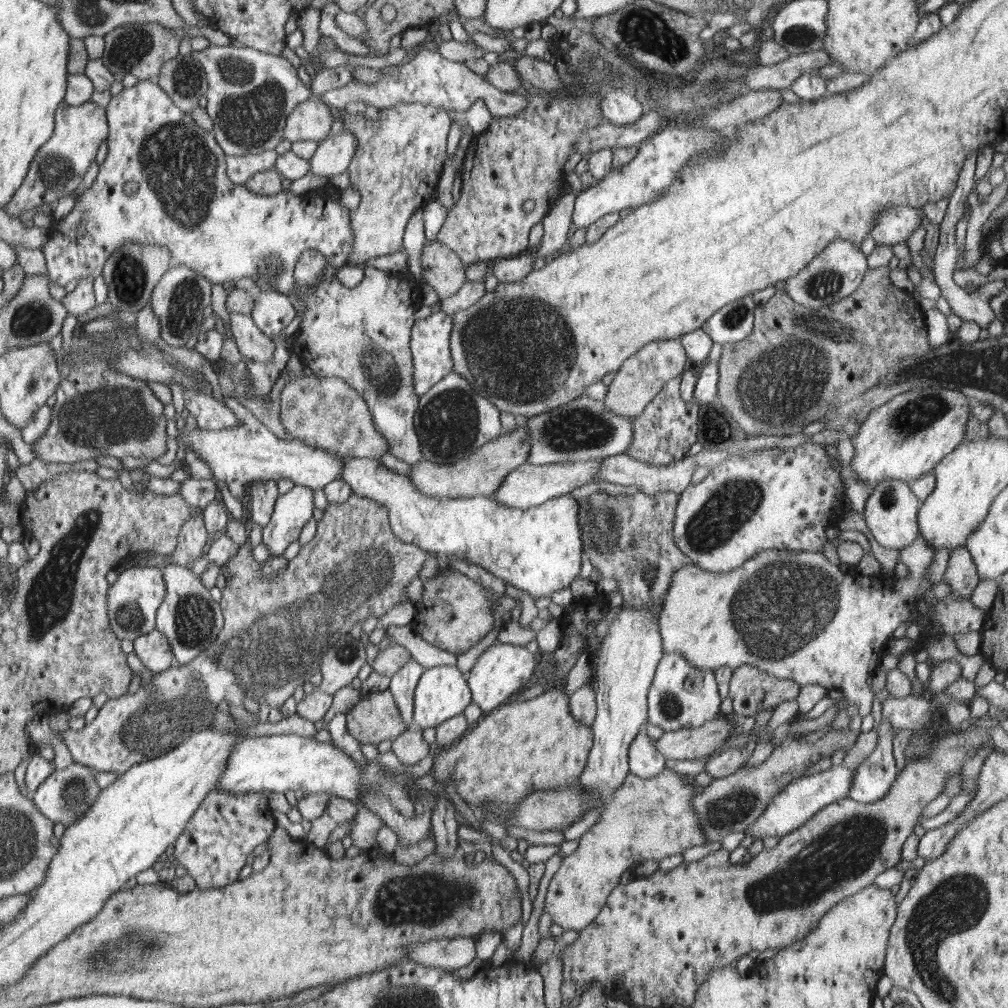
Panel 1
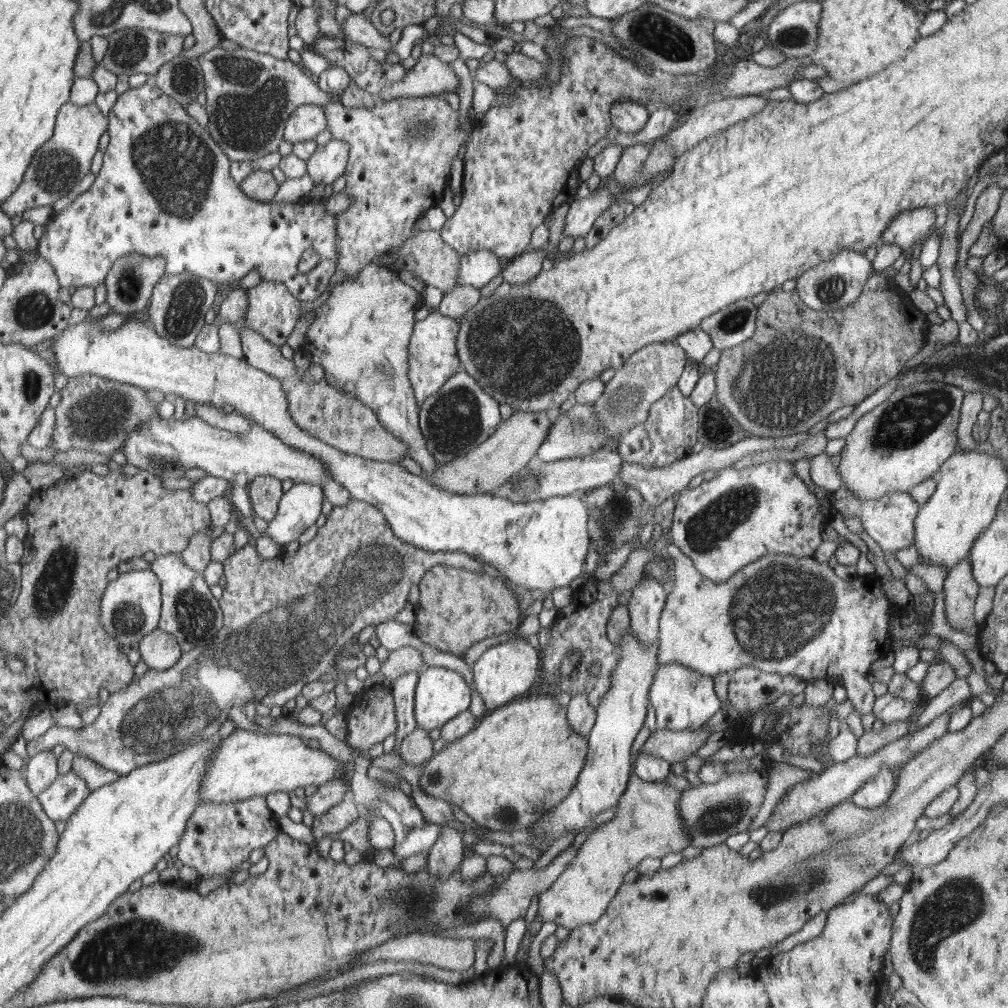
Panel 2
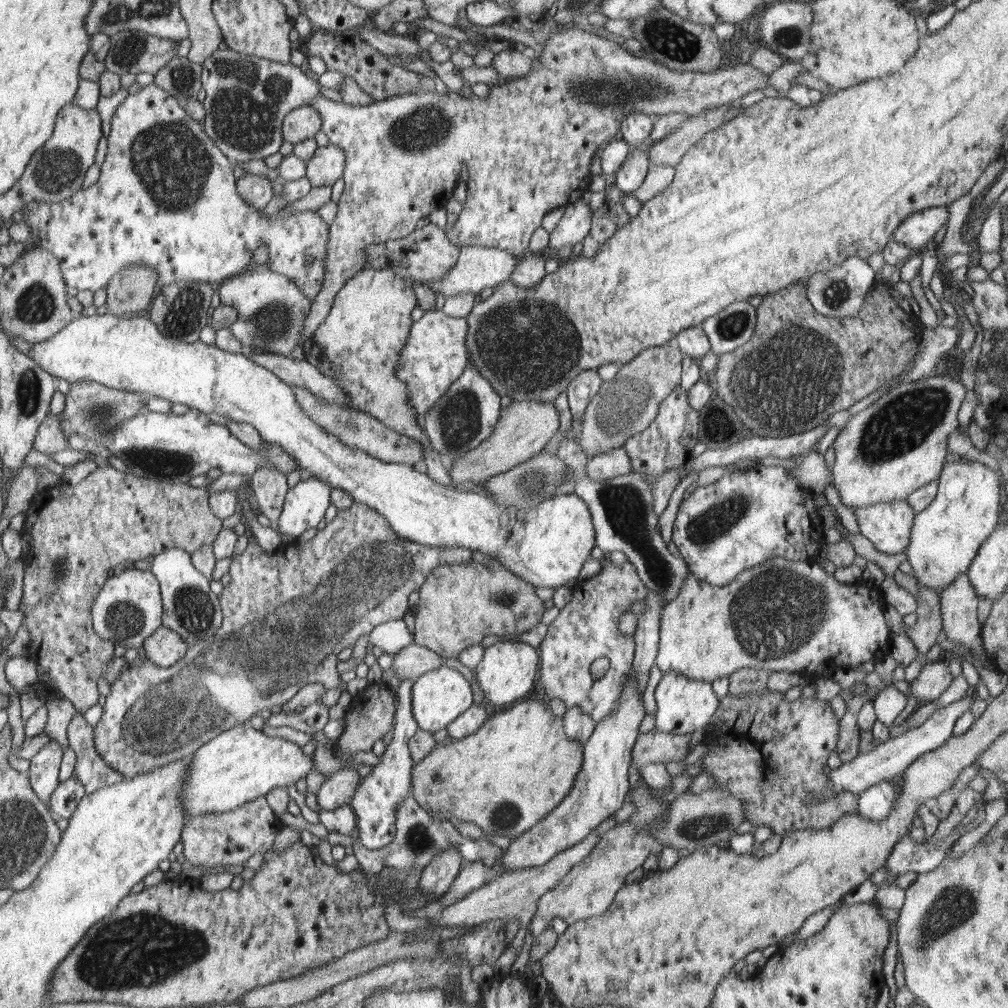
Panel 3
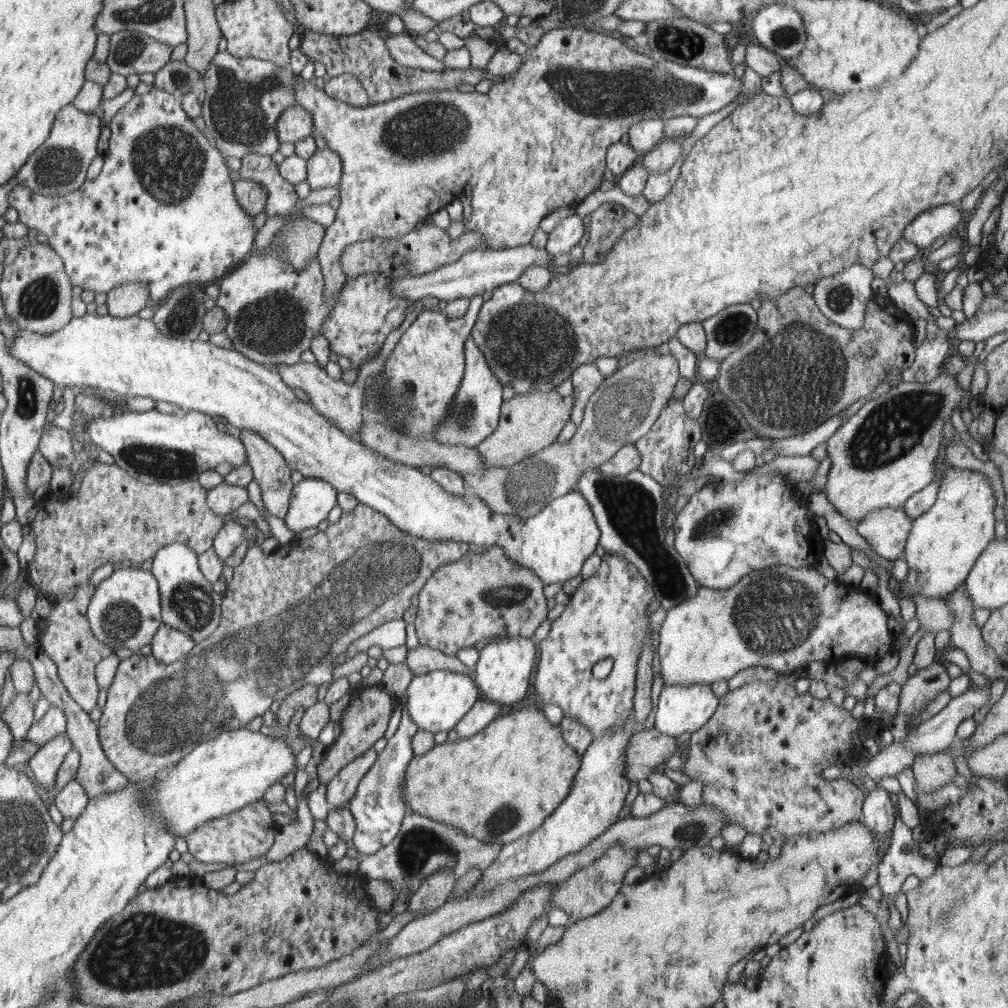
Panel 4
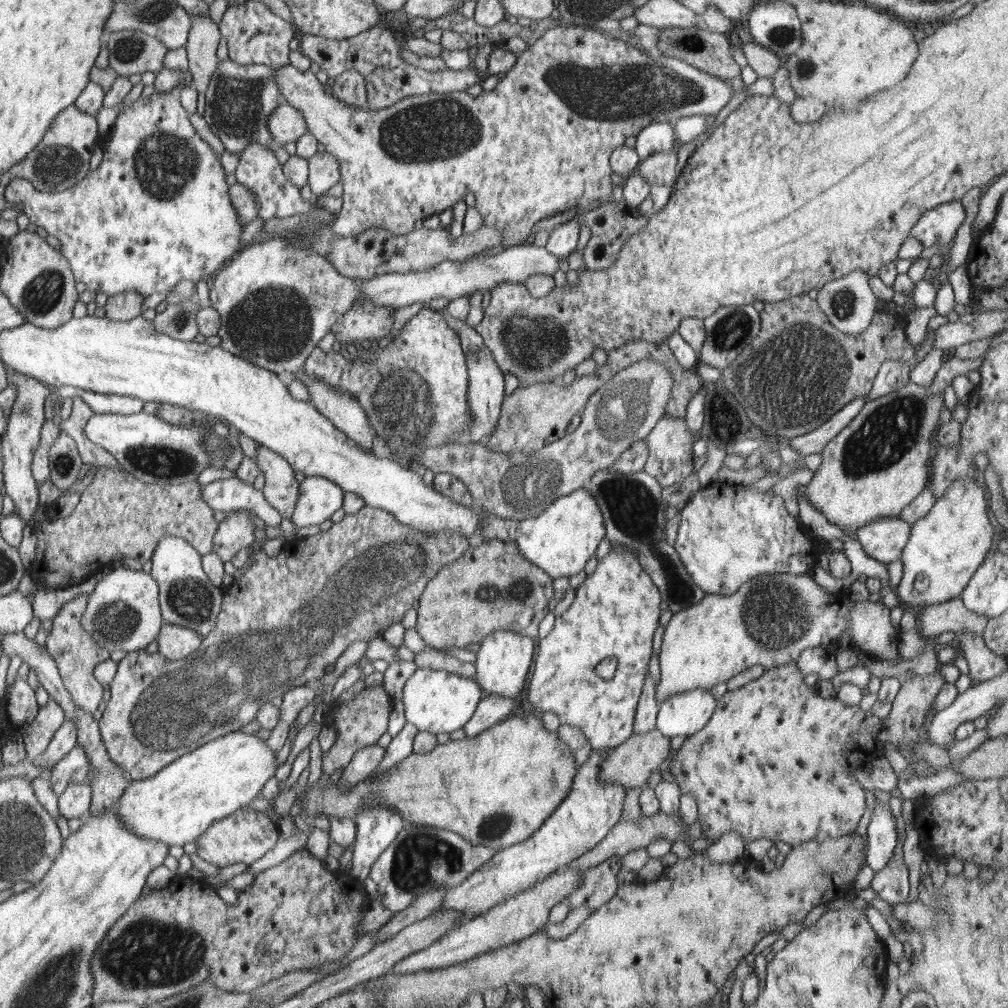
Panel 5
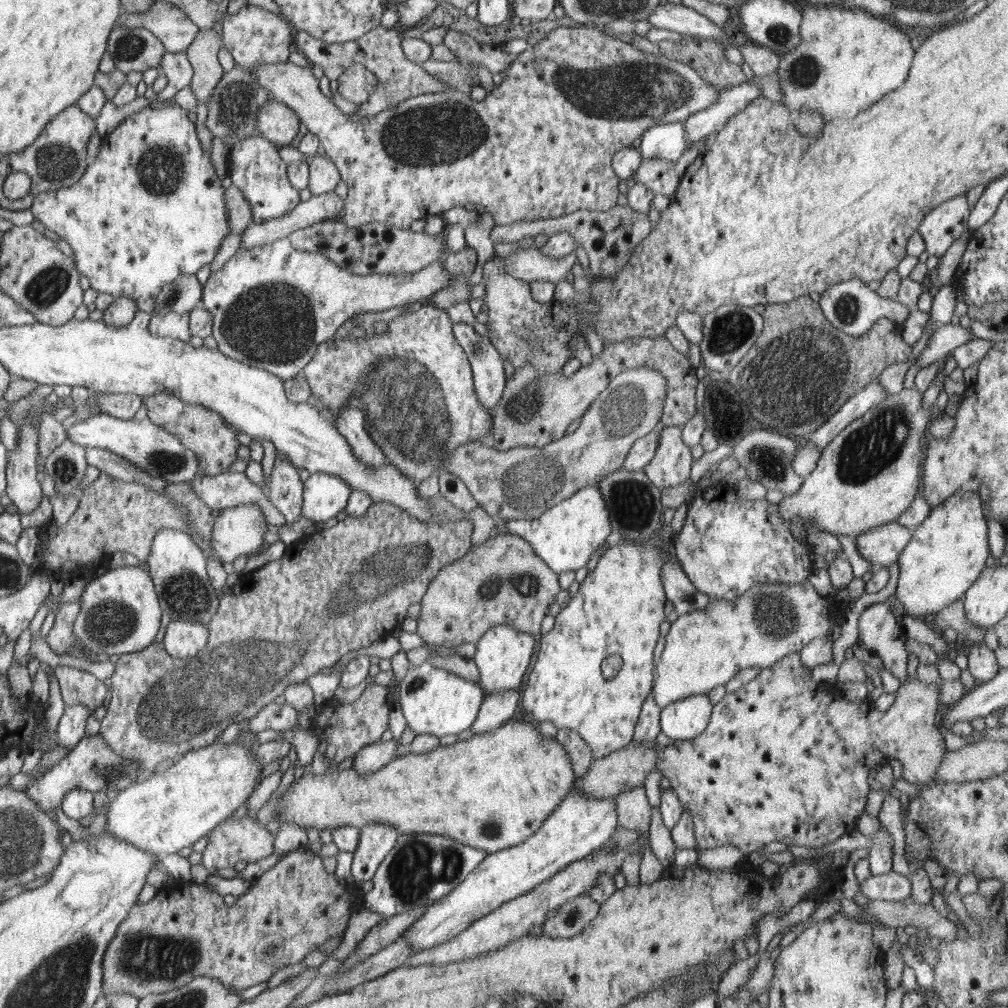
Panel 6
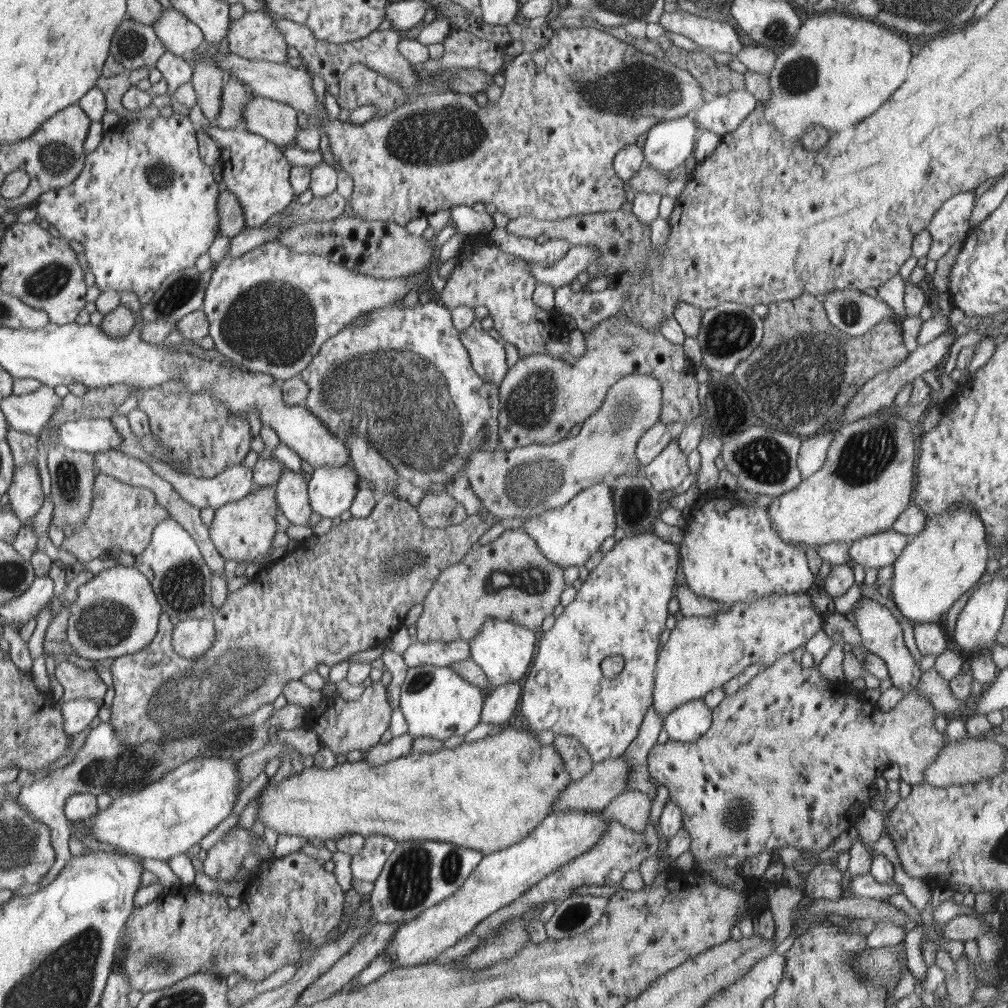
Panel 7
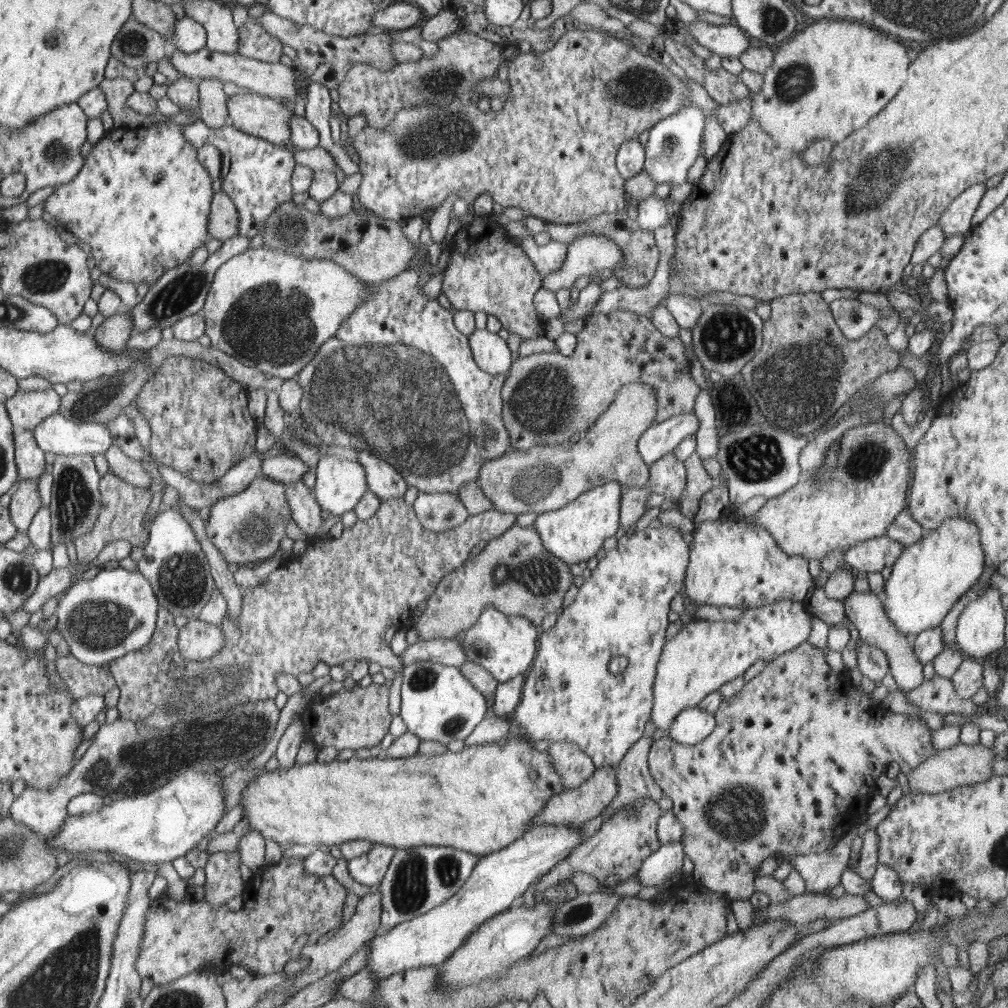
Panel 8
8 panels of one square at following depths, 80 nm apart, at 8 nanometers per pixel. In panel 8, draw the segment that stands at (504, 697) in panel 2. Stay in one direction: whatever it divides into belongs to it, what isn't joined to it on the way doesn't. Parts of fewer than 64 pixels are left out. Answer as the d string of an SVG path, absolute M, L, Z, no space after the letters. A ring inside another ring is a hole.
M486 605L479 620L458 636L461 648L465 650L468 661L476 662L499 682L506 682L529 669L536 656L538 630L532 621L518 615L501 613L496 607Z

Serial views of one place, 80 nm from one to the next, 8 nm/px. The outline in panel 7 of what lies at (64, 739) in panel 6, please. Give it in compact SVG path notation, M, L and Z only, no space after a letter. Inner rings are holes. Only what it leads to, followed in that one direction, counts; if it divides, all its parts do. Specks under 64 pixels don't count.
M78 698L72 702L61 703L60 708L64 717L64 730L69 739L73 740L73 736L82 732L98 716L101 704L96 700Z

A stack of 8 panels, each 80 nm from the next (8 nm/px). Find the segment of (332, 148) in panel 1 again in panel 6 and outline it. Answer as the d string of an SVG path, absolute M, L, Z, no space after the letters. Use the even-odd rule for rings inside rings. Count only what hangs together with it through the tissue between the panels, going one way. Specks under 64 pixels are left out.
M315 155L309 161L309 189L313 195L334 191L341 176L337 166L328 156Z

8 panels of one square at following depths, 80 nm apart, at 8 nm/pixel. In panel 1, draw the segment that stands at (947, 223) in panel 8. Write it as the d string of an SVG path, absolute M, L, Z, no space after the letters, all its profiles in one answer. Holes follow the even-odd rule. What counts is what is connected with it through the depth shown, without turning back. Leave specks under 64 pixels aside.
M906 205L891 206L878 214L874 221L874 229L869 235L878 245L906 242L912 232L920 227L924 216L922 208L917 209Z

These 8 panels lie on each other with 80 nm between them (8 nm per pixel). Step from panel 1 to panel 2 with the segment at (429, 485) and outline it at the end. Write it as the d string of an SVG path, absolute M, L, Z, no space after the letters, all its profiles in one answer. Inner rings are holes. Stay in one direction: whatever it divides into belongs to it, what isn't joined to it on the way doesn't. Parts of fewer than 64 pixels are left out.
M516 409L508 420L500 423L498 430L488 438L488 441L484 441L483 445L479 445L464 457L456 457L455 461L440 464L432 474L422 473L422 478L427 478L432 486L454 494L503 493L516 474L536 462L538 449L548 437L548 431L552 429L553 416L553 412L548 411L524 412Z

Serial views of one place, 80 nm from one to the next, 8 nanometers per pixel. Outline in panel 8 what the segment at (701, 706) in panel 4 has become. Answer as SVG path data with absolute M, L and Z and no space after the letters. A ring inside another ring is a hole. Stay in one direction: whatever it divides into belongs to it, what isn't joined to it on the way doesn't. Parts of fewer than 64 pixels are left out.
M688 708L680 712L669 726L667 735L683 745L702 742L715 729L715 715L699 708Z

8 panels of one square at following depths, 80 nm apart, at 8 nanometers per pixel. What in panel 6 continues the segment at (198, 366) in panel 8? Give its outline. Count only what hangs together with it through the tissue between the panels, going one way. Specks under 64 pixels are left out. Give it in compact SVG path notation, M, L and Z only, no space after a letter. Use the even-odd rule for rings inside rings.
M156 393L151 397L142 398L146 406L147 418L152 420L156 426L164 428L172 435L179 436L183 440L184 447L194 451L199 456L199 474L216 476L230 468L236 462L238 452L238 436L236 430L226 426L226 420L220 417L216 411L204 405L195 405L184 401L172 393Z

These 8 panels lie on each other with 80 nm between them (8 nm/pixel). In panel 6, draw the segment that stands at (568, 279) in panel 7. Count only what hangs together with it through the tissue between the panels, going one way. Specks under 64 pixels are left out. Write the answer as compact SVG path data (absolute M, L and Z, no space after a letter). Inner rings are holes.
M536 246L520 248L503 259L507 264L505 269L512 276L524 281L547 280L553 283L566 278L577 261L575 250L562 258L554 258L546 256Z

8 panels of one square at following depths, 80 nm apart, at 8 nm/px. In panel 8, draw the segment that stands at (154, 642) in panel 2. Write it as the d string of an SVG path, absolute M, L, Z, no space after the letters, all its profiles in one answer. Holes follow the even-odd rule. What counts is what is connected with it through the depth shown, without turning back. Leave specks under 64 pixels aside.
M190 619L179 628L179 650L189 661L206 661L218 656L225 645L224 631L215 624Z

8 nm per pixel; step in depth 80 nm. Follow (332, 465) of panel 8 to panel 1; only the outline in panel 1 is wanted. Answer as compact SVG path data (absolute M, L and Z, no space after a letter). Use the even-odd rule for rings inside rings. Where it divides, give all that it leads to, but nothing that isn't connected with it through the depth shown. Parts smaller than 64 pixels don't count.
M295 485L287 494L278 494L270 522L263 526L262 542L269 548L270 558L284 554L286 546L298 540L304 525L313 517L314 492Z

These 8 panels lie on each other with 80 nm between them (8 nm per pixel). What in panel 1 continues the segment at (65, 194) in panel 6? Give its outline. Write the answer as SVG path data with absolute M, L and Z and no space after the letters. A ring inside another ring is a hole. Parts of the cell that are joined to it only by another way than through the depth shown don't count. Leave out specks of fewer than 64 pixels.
M148 80L139 81L132 88L123 89L118 95L112 96L108 109L108 122L110 123L110 132L108 133L108 152L104 163L99 166L99 172L92 186L86 189L81 195L77 195L75 205L66 215L66 218L60 222L52 223L49 232L49 239L44 243L42 249L45 261L47 262L47 272L51 274L52 280L56 285L69 289L72 285L79 283L85 278L96 278L103 274L105 263L111 258L111 254L121 248L127 242L141 242L149 246L165 246L172 254L173 264L178 266L187 266L199 274L205 276L212 283L221 284L228 280L240 280L240 278L251 277L262 289L276 289L286 295L290 290L295 290L295 266L304 252L320 252L329 266L333 268L341 267L348 261L353 245L353 232L350 222L352 222L350 208L344 208L343 203L339 202L338 190L331 188L323 192L322 189L314 192L302 194L292 194L287 191L281 191L275 195L254 194L248 190L245 185L232 182L230 176L226 176L226 158L220 150L220 145L214 140L213 131L207 131L200 128L200 125L191 117L191 113L185 113L178 108L168 93L164 92L159 85L152 84ZM136 182L138 190L132 195L124 191L124 184Z

